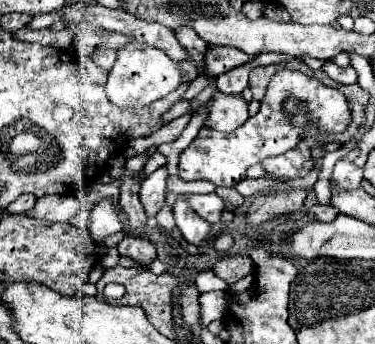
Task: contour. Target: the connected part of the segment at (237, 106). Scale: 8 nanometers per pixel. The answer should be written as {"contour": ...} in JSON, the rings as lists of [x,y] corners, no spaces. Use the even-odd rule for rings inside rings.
{"contour":[[[217,92],[207,108],[205,128],[215,128],[219,132],[231,132],[239,128],[247,118],[249,118],[247,102],[243,100],[243,96],[231,96],[231,94]]]}

